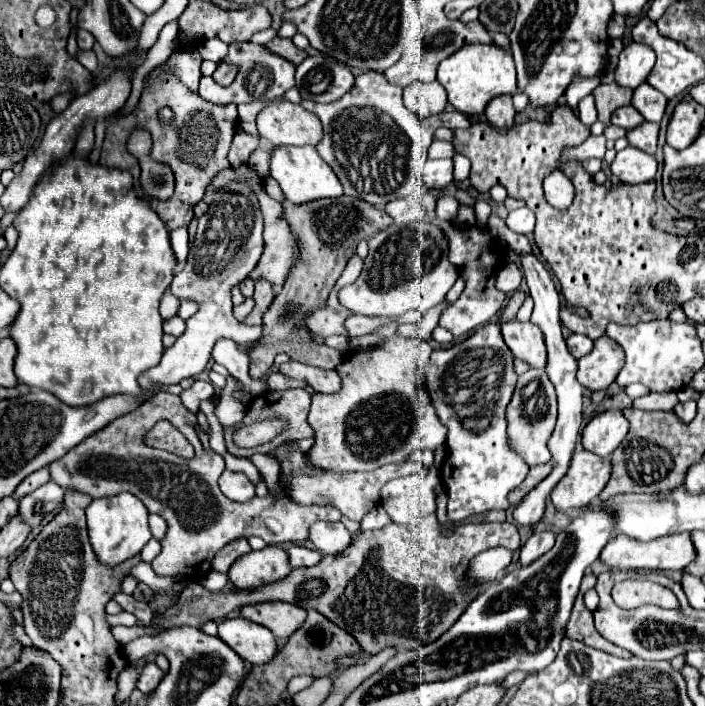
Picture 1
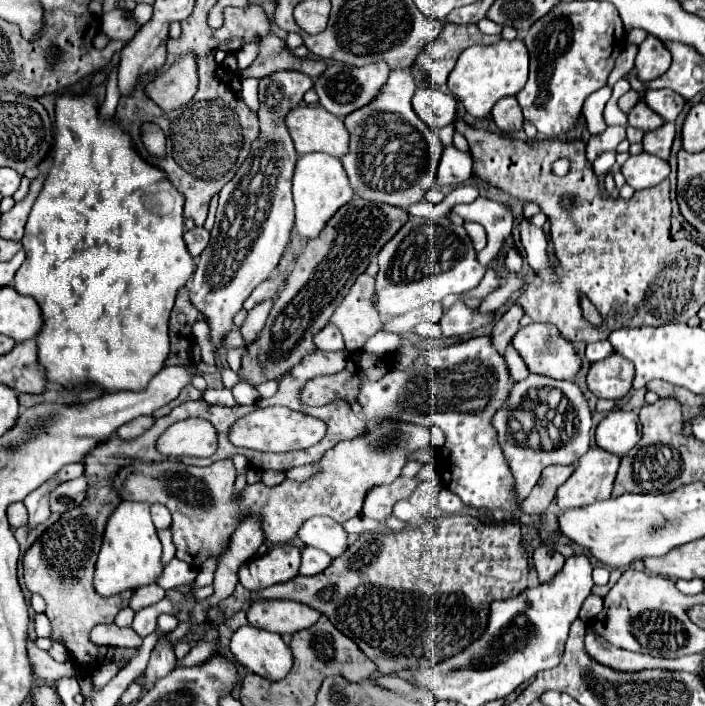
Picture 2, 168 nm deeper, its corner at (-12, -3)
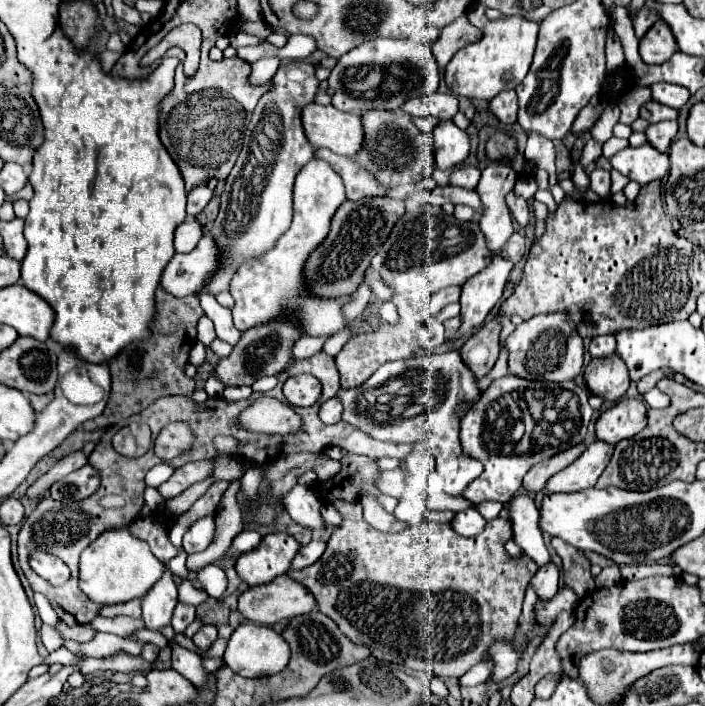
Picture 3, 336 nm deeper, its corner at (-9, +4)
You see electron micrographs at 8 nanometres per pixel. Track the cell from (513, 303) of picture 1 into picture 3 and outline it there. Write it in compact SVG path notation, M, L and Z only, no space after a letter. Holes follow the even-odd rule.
M493 319L483 325L475 335L471 335L461 347L461 359L465 361L465 365L469 365L471 373L477 379L483 379L493 369L499 357L499 331L501 325L497 323L497 319Z

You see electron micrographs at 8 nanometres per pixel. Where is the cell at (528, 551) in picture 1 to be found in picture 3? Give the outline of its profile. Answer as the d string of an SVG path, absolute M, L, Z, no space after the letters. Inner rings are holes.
M555 563L539 567L539 571L531 579L531 585L539 601L549 601L557 593L557 583L559 583L559 569L555 567Z

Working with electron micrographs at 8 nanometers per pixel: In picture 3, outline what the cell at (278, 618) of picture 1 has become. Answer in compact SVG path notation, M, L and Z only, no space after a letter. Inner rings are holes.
M279 575L267 585L249 587L239 595L239 611L259 625L273 625L315 609L315 597L299 581Z

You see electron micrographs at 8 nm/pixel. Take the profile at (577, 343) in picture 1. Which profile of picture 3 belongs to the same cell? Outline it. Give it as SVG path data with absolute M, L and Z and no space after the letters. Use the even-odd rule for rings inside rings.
M601 335L601 337L593 337L591 345L589 345L589 353L591 357L607 357L613 355L617 349L617 341L613 335Z

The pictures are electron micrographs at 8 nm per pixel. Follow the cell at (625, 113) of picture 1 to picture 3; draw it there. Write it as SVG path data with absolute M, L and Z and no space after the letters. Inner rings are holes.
M649 101L641 107L641 117L647 119L649 123L659 123L659 121L667 121L667 119L677 119L679 111L673 107L665 107L661 103Z

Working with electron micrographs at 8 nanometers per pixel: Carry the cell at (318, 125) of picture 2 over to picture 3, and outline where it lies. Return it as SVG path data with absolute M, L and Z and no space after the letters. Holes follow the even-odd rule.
M311 103L303 109L303 127L315 149L327 147L337 155L355 157L363 145L361 113L345 113L333 105Z

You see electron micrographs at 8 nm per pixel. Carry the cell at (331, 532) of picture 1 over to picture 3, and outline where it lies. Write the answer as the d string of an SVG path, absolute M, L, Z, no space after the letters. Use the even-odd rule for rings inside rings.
M297 483L291 491L287 491L281 497L281 505L283 509L291 515L291 519L303 527L309 529L325 529L325 523L319 515L319 507L321 507L321 499L319 493L313 485L307 483Z

